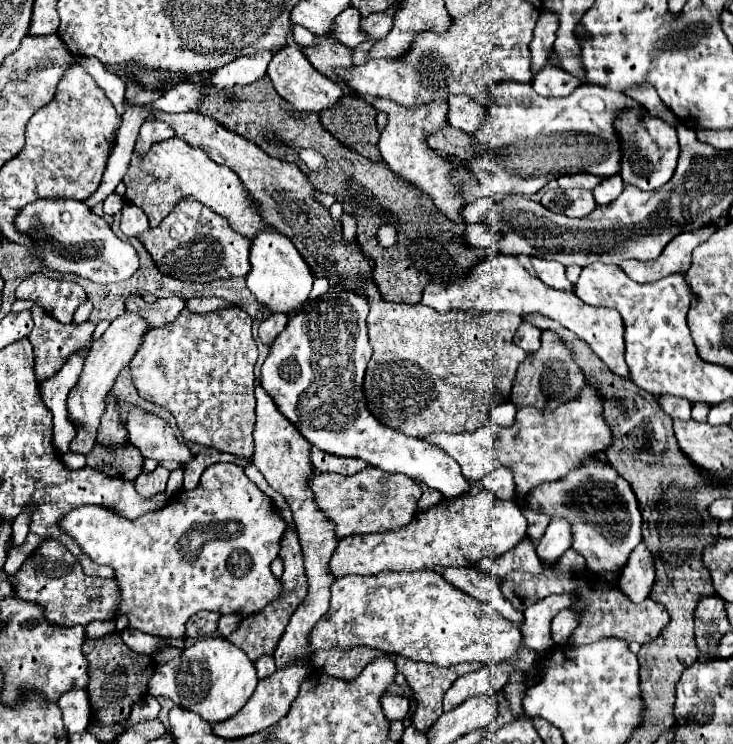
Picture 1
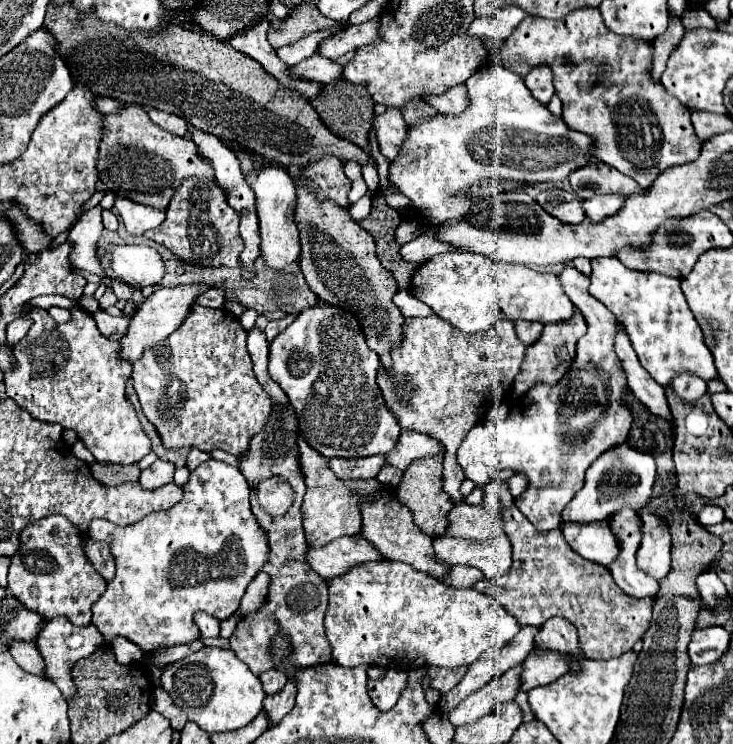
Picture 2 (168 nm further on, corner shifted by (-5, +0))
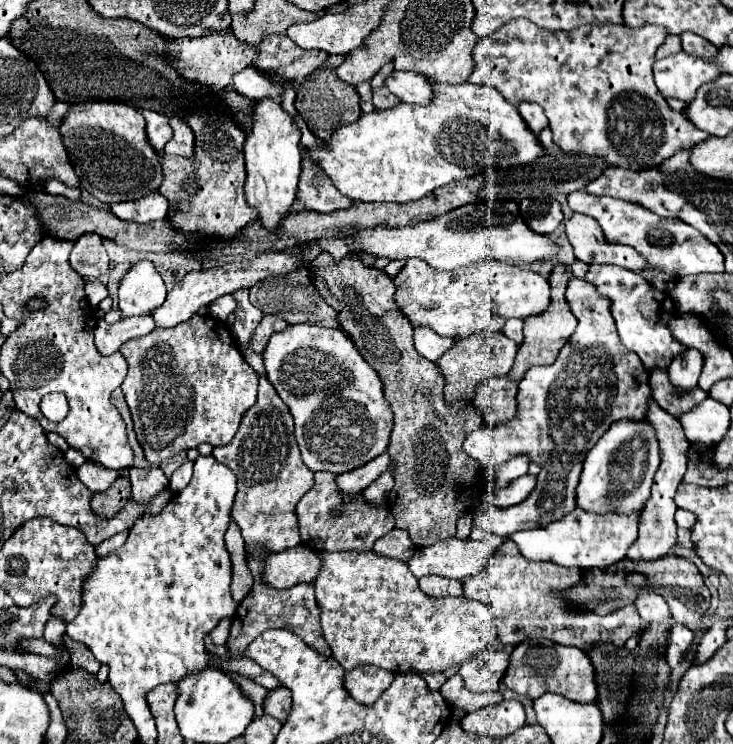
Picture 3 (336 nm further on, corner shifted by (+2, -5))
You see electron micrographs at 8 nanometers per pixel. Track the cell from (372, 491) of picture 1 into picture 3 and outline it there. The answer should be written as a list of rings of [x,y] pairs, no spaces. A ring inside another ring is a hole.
[[[394,528],[386,536],[382,536],[380,540],[376,540],[374,552],[378,556],[386,556],[386,558],[394,558],[394,560],[408,562],[414,556],[416,546],[412,544],[410,536],[404,530]]]

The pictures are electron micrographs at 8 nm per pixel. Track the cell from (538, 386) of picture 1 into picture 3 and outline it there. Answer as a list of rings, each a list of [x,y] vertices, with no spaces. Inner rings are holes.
[[[556,266],[548,278],[550,288],[552,288],[552,302],[550,308],[542,314],[542,316],[532,316],[530,320],[524,320],[524,342],[518,346],[518,354],[516,354],[516,362],[508,374],[510,380],[522,380],[524,374],[528,372],[530,366],[550,366],[554,364],[554,360],[558,358],[560,348],[568,342],[568,338],[572,336],[572,332],[576,330],[576,318],[570,312],[570,306],[564,298],[564,290],[566,284],[570,280],[570,272],[564,266]]]

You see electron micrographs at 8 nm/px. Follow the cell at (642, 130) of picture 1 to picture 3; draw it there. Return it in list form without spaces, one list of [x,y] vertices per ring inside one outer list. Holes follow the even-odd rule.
[[[516,18],[498,28],[488,38],[478,40],[474,48],[476,68],[470,82],[498,88],[506,100],[518,104],[518,100],[530,100],[544,108],[554,142],[564,152],[580,152],[586,156],[604,158],[612,168],[624,170],[648,170],[660,166],[678,150],[690,150],[698,142],[706,140],[706,132],[698,130],[686,116],[678,116],[664,96],[658,92],[652,76],[654,54],[666,40],[668,30],[664,26],[630,28],[626,24],[588,24],[570,32],[546,30],[526,18]]]

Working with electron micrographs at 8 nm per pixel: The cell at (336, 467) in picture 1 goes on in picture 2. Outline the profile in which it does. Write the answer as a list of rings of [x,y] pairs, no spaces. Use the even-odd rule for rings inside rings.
[[[383,455],[361,457],[361,459],[329,459],[331,471],[341,479],[371,479],[377,477],[379,469],[385,465]]]

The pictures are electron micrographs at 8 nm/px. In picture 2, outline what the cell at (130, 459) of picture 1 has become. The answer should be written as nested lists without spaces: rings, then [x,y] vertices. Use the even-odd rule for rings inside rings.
[[[93,463],[91,465],[91,475],[101,481],[103,485],[117,487],[121,483],[137,481],[139,479],[139,467],[137,465],[103,465],[103,463]]]

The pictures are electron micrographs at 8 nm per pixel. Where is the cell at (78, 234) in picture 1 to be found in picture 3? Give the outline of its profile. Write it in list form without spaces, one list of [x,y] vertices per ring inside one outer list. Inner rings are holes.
[[[140,260],[132,264],[120,278],[118,306],[122,318],[150,314],[166,300],[166,286],[150,260]]]

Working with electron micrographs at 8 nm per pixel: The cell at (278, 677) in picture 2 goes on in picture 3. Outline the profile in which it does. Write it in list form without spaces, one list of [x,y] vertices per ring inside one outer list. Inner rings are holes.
[[[284,686],[268,690],[268,694],[264,698],[264,712],[270,716],[276,716],[280,722],[284,722],[288,716],[288,710],[290,710],[290,692]]]

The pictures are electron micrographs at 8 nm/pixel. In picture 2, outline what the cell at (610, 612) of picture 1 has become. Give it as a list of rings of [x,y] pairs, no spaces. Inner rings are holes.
[[[515,505],[501,507],[501,523],[505,523],[505,533],[511,539],[513,545],[513,565],[511,569],[499,577],[489,581],[489,587],[485,589],[487,595],[495,597],[509,615],[517,619],[519,625],[533,625],[541,627],[547,619],[559,615],[567,619],[569,623],[575,625],[581,641],[581,649],[585,657],[589,659],[611,659],[619,657],[621,653],[633,649],[633,645],[645,635],[649,621],[651,621],[651,609],[653,609],[653,599],[633,599],[625,595],[615,583],[613,577],[609,575],[607,567],[601,567],[599,563],[589,563],[581,559],[563,539],[561,529],[553,531],[537,531],[533,525],[517,511]]]

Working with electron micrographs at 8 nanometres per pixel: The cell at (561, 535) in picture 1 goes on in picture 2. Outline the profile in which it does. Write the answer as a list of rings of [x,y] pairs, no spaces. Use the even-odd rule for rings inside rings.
[[[619,443],[617,447],[605,451],[601,459],[589,465],[589,469],[585,471],[585,483],[581,491],[577,491],[577,495],[569,501],[569,505],[563,511],[563,521],[573,523],[591,523],[599,519],[605,521],[625,507],[633,507],[633,511],[639,513],[651,499],[651,489],[655,481],[657,465],[653,463],[653,457],[647,453],[633,451],[629,443]]]

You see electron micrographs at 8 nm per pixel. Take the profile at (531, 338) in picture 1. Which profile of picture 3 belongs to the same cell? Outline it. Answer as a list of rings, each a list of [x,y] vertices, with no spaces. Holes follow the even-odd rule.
[[[514,318],[514,320],[508,320],[508,322],[504,324],[502,332],[504,332],[510,340],[514,340],[516,344],[520,344],[520,342],[522,342],[522,326],[524,326],[524,322]]]

